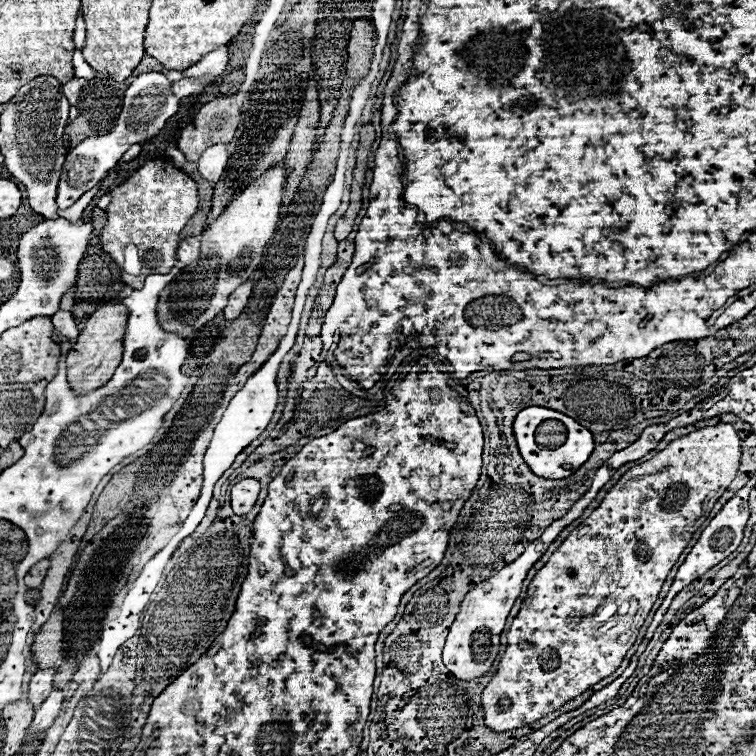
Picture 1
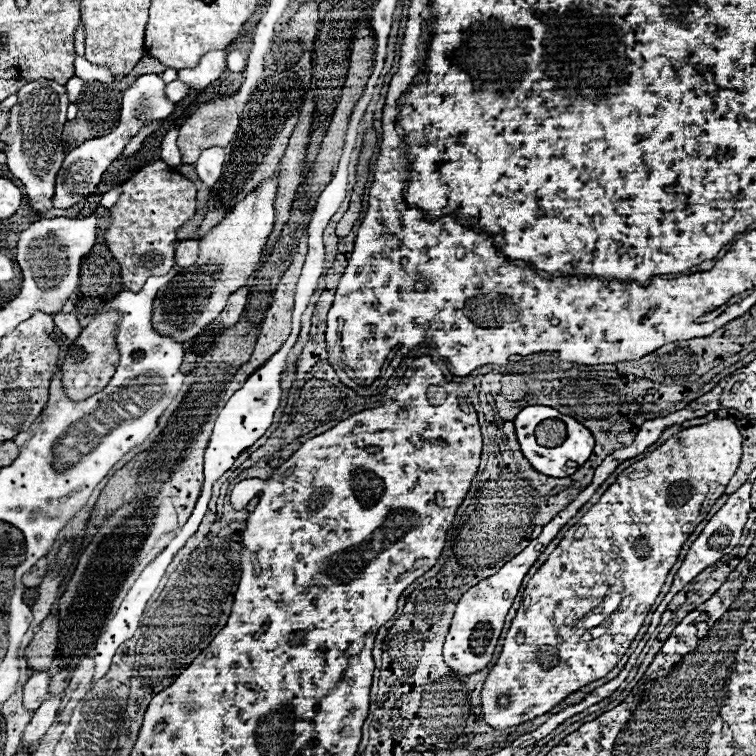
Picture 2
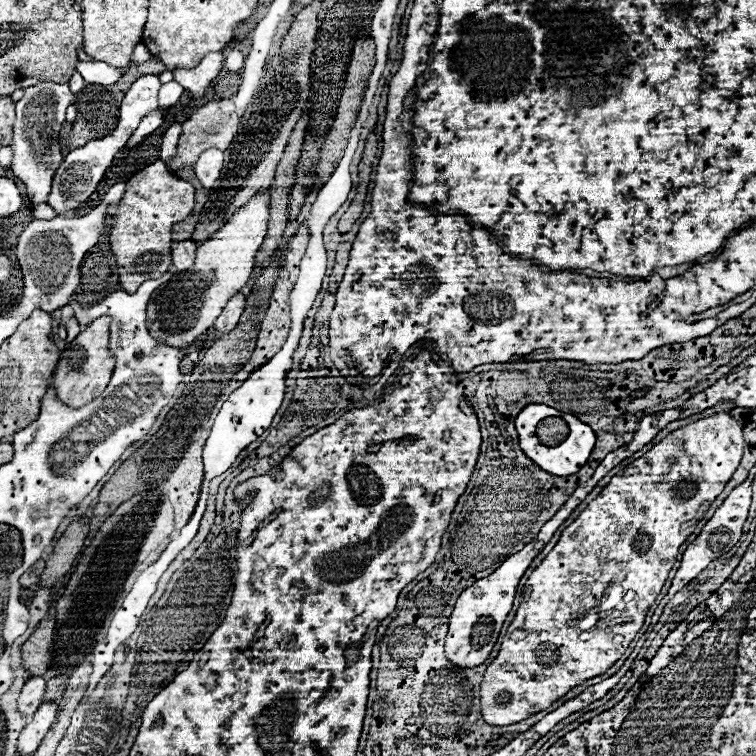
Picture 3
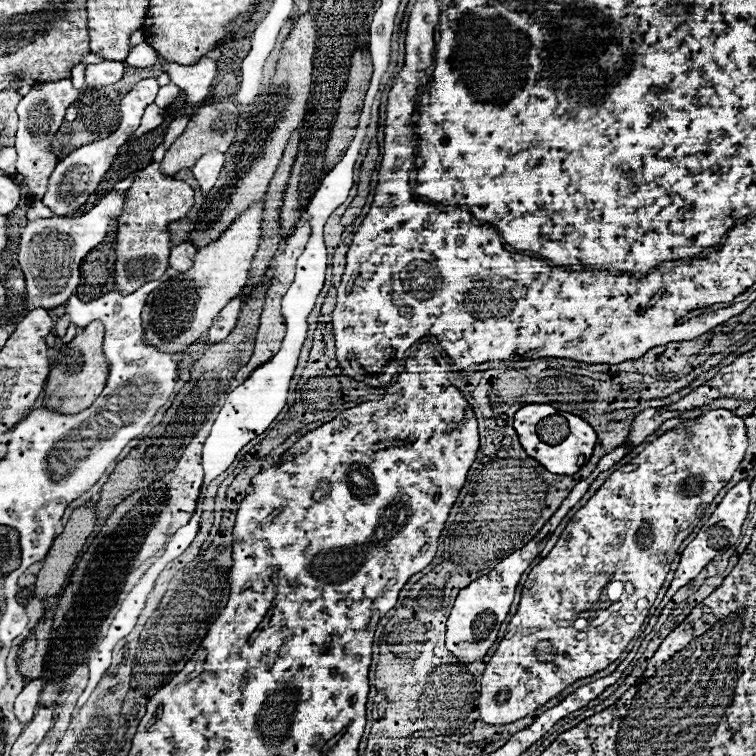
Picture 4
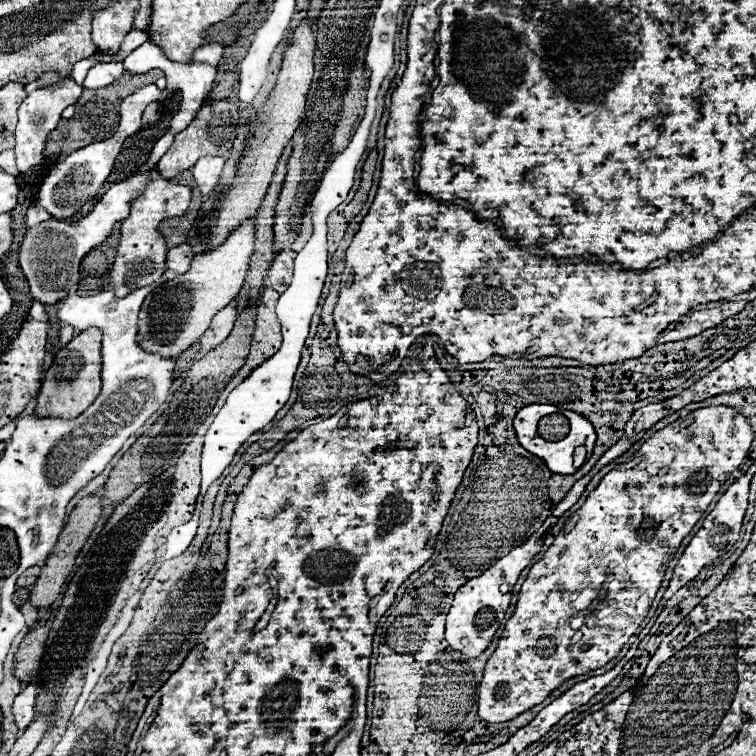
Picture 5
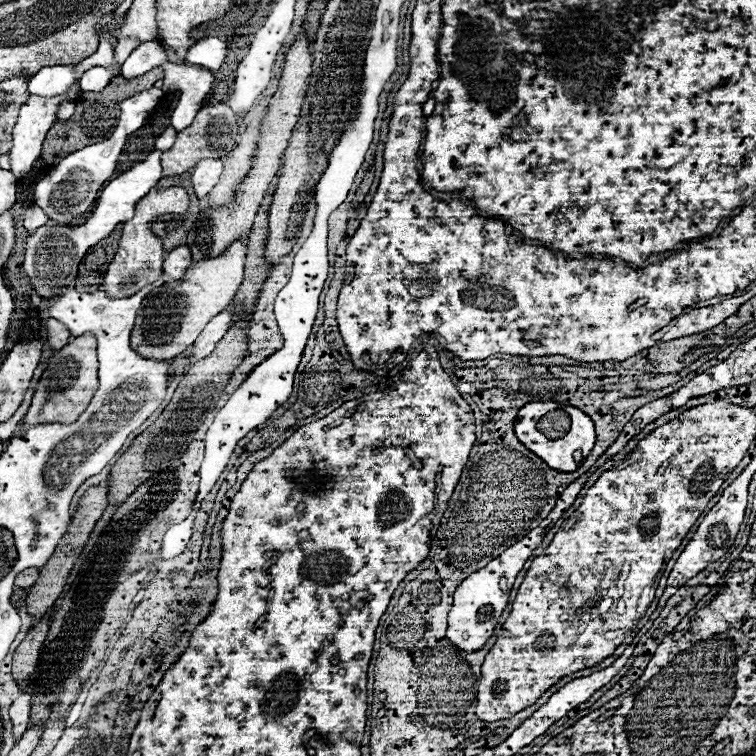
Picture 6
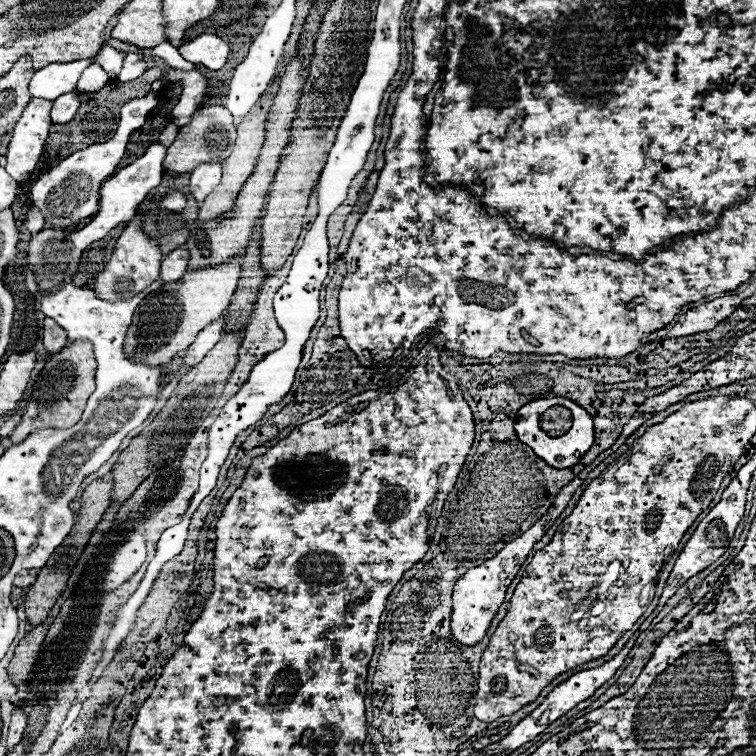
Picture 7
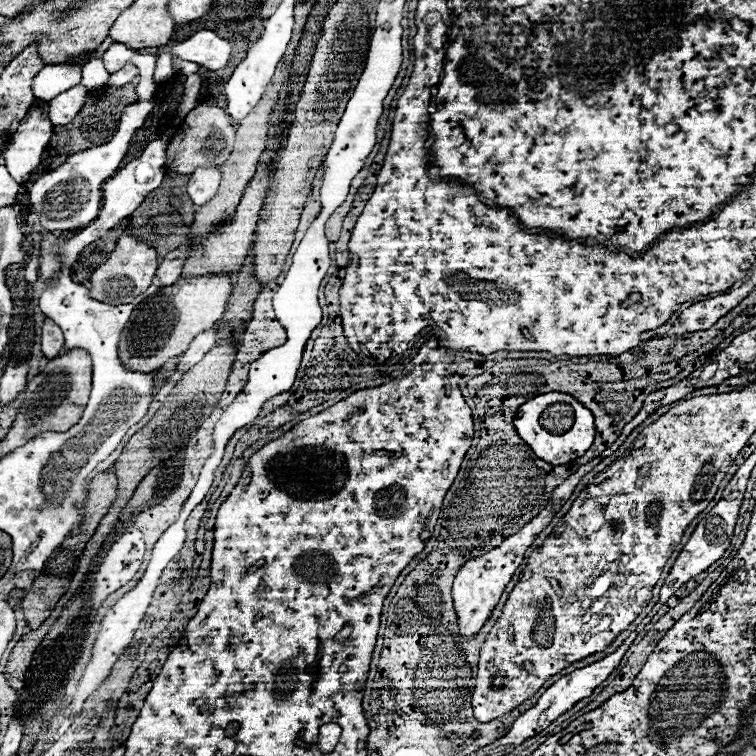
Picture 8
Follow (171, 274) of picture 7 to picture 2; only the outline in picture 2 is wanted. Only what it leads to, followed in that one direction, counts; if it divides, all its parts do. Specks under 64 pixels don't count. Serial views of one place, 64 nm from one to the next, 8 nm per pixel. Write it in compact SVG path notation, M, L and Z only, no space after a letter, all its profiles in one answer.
M180 240L176 244L176 266L178 268L188 268L196 262L198 258L198 240Z

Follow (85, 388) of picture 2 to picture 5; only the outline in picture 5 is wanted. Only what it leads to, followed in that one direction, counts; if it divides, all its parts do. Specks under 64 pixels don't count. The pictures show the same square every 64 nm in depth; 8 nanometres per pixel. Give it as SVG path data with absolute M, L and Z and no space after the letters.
M86 330L78 336L72 338L56 356L52 366L46 370L42 378L40 392L36 396L36 408L34 414L38 418L62 418L62 420L72 420L80 416L98 396L98 390L102 386L100 380L100 340L102 332L100 330Z

